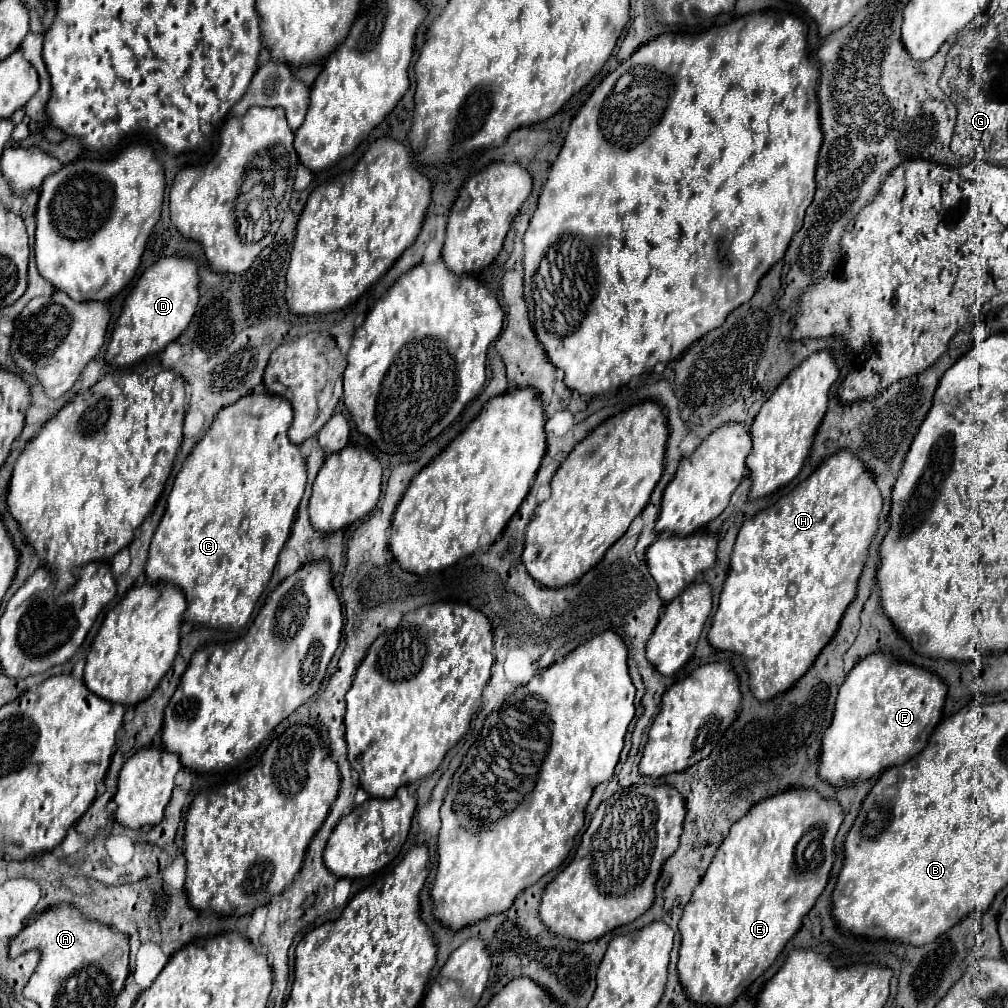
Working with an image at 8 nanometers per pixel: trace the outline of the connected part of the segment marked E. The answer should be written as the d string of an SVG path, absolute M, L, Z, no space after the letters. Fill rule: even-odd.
M790 789L756 803L738 823L734 823L728 839L718 847L712 865L694 889L678 923L682 933L678 975L690 1001L726 1007L778 959L828 883L834 863L834 837L842 819L844 815L836 801L822 799L816 791Z

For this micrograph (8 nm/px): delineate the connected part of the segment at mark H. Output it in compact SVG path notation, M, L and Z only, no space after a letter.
M840 451L840 453L828 457L794 491L790 491L788 495L778 499L778 503L774 503L772 507L768 507L768 509L756 513L754 517L750 517L740 527L736 543L734 543L734 551L732 551L732 557L730 557L730 571L728 571L728 577L726 577L726 581L722 585L720 603L718 603L718 609L716 609L714 617L712 617L712 625L710 625L710 631L708 631L708 643L718 651L730 651L730 653L742 655L744 665L746 665L746 669L750 673L750 689L752 689L752 693L754 693L754 697L758 701L768 701L768 699L774 699L780 693L786 693L814 665L814 661L820 655L820 651L834 637L846 607L856 597L858 579L860 579L862 569L864 569L868 547L870 547L872 537L876 535L876 529L878 529L880 511L882 511L882 495L880 495L880 491L878 491L878 487L876 487L876 483L872 479L872 475L866 471L866 467L862 467L862 463L858 463L858 457L854 457L850 451Z

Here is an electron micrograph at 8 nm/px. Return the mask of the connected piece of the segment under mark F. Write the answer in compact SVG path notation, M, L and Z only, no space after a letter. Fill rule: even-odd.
M886 653L868 655L848 673L846 681L840 687L832 723L822 737L818 775L832 787L838 787L856 781L868 781L870 777L886 771L888 767L906 763L910 757L918 755L922 747L926 747L928 735L940 721L944 699L946 699L946 685L934 673L922 667L898 663Z

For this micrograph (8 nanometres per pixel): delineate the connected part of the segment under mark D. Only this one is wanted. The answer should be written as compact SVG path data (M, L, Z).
M162 257L150 265L134 285L124 301L122 315L118 317L112 339L106 349L106 363L116 367L132 365L146 355L156 355L188 327L198 305L198 263L186 257Z

